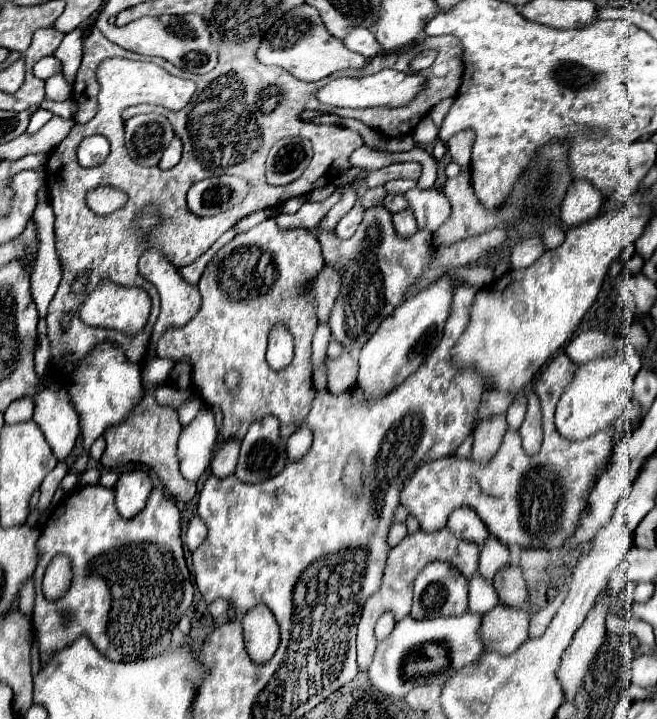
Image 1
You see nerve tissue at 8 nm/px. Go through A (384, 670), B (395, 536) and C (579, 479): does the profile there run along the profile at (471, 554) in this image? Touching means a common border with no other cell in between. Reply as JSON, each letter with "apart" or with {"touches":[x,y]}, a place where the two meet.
{"A":{"touches":[373,654]},"B":{"touches":[399,541]},"C":{"touches":[432,530]}}

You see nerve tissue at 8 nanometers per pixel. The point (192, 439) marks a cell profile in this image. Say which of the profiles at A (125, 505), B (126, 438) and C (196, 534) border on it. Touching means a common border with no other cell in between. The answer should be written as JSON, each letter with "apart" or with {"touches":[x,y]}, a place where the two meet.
{"A":"apart","B":{"touches":[178,460]},"C":"apart"}

